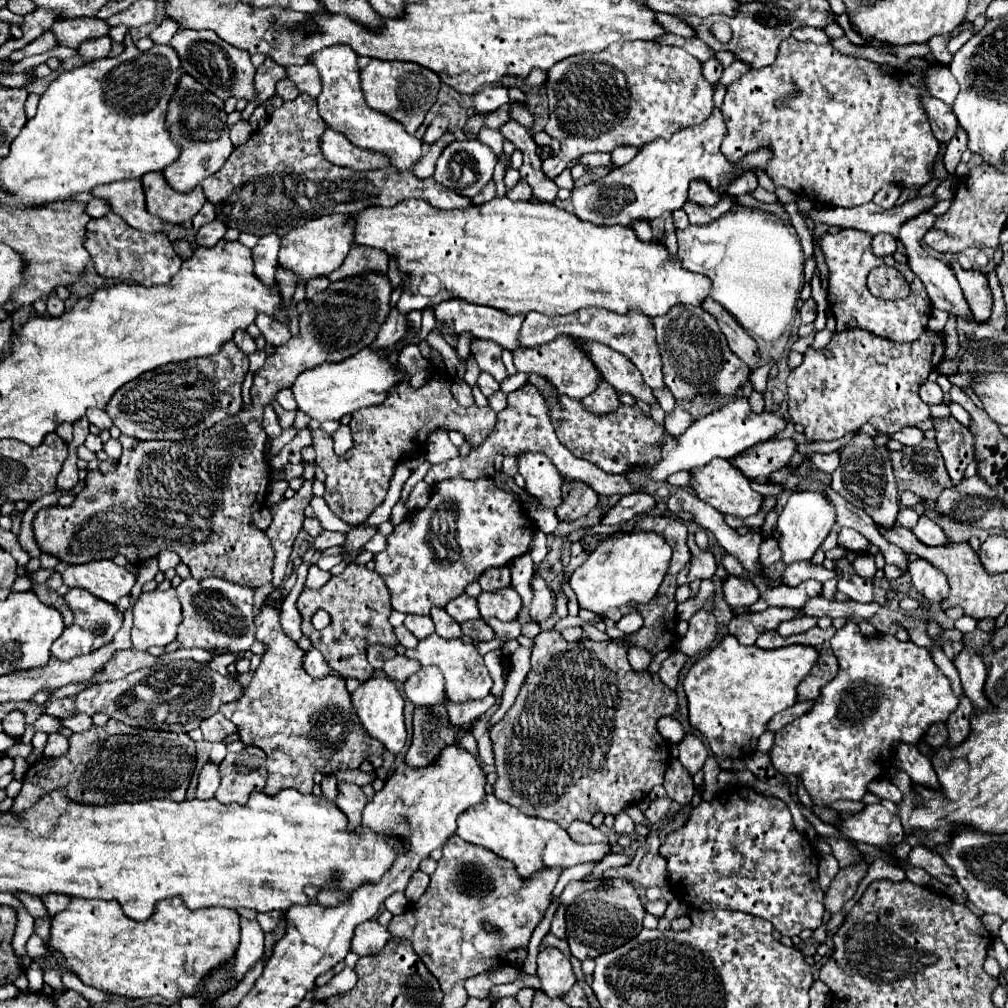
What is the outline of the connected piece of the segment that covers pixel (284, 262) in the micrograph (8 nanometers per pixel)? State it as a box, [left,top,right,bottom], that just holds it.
[279,214,355,280]

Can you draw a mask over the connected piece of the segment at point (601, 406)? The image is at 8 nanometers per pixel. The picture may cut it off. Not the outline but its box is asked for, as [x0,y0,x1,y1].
[583,380,621,414]

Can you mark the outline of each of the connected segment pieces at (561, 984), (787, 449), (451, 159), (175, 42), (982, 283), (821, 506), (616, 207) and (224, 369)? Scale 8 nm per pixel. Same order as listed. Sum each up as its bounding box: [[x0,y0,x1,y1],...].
[[537,948,575,998],[731,438,797,480],[433,140,497,198],[171,28,255,100],[951,260,993,324],[777,490,835,566],[571,108,773,226],[105,340,247,442]]

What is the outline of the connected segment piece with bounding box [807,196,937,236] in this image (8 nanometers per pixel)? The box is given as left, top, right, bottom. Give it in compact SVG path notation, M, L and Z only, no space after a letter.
M933 196L915 198L915 200L905 202L903 206L895 206L895 208L891 208L891 210L883 210L881 206L877 206L877 204L873 204L873 202L863 204L863 206L859 206L859 208L831 208L831 206L829 206L829 208L813 208L811 212L807 213L807 216L816 224L825 223L829 224L829 226L838 226L842 229L854 228L867 232L872 236L879 234L879 232L889 232L889 234L897 236L897 228L899 228L905 220L909 220L909 218L913 218L913 216L917 216L917 214L929 210L935 202L937 202L937 200L935 200Z

